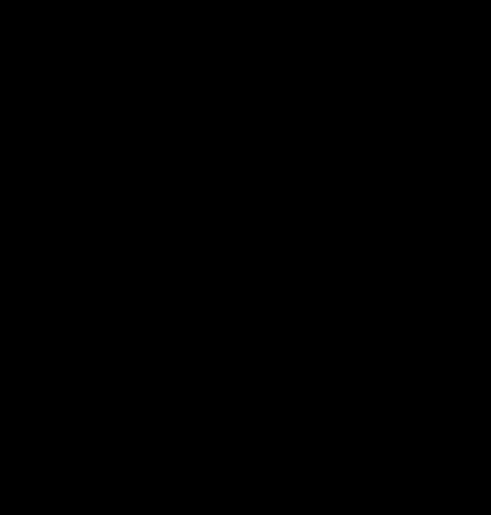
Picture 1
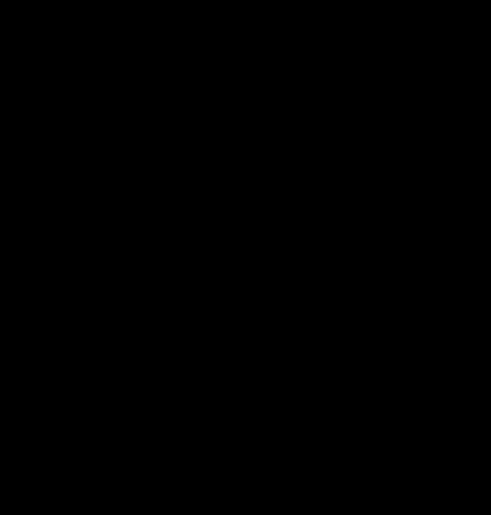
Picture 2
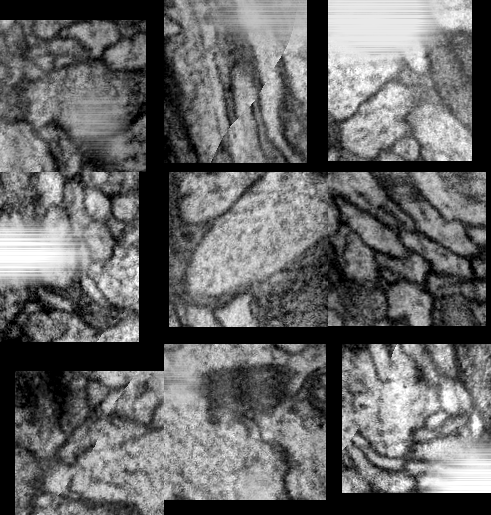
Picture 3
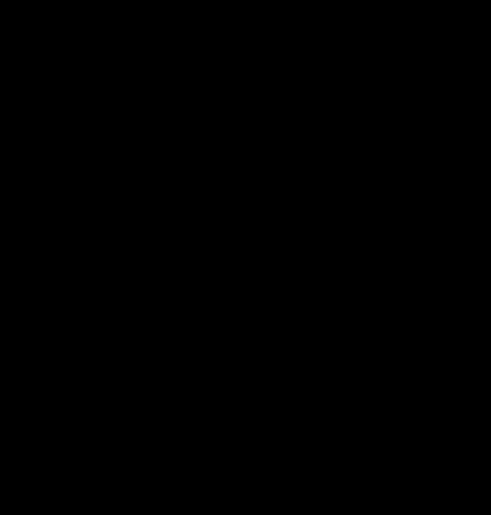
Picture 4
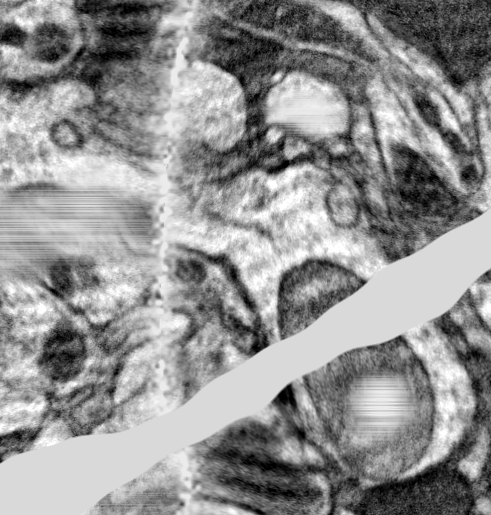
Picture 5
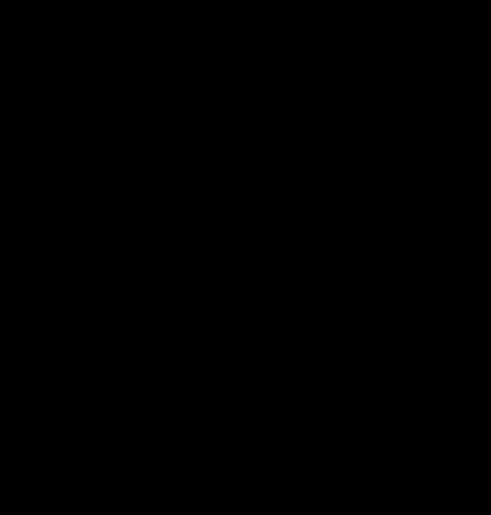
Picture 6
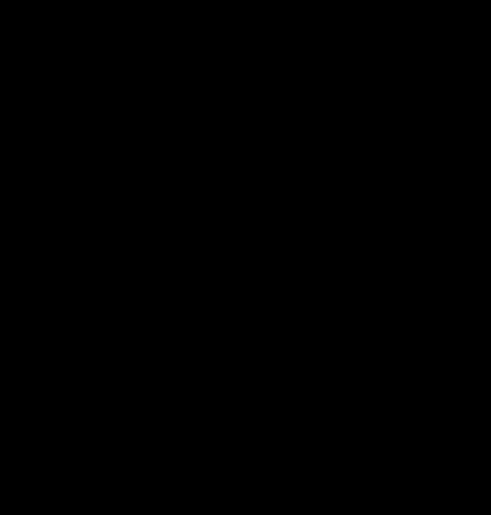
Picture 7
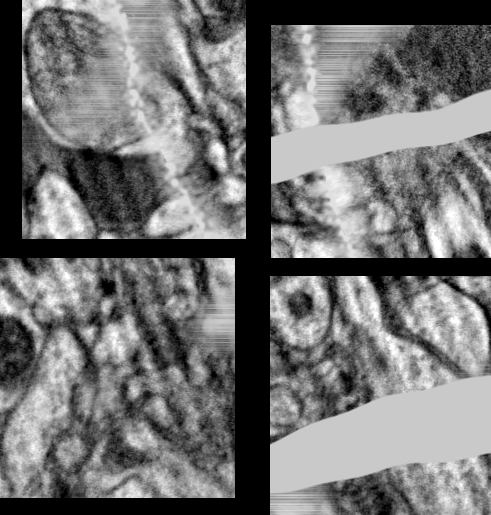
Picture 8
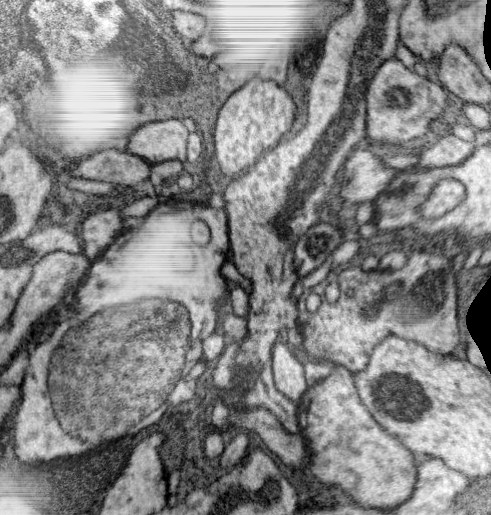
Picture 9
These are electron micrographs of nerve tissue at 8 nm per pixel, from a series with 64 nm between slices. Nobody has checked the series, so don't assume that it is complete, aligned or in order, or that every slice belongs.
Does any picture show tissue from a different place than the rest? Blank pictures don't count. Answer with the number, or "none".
3

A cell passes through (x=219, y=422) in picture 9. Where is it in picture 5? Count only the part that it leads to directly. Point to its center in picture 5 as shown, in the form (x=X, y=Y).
(x=230, y=359)

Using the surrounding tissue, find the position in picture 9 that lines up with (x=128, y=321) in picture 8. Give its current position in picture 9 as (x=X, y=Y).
(x=280, y=355)

